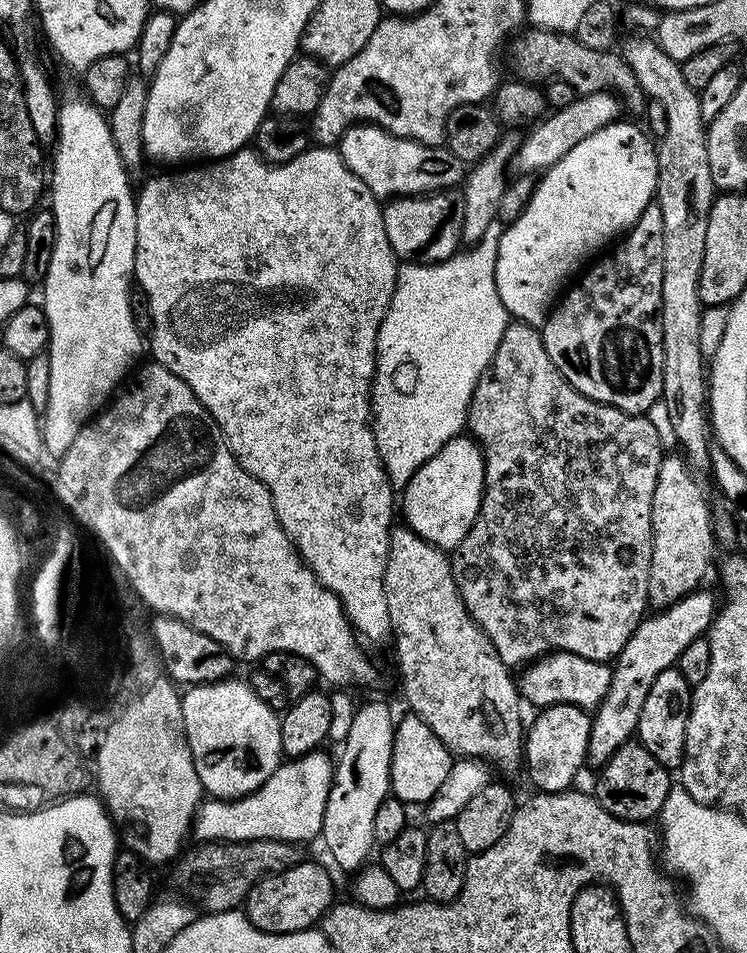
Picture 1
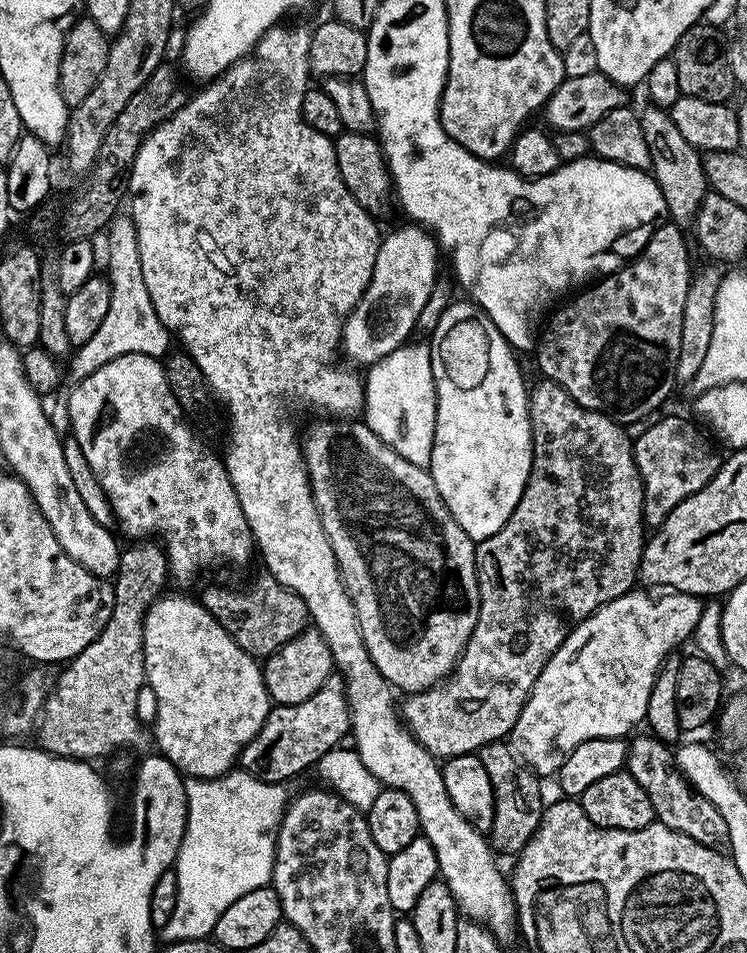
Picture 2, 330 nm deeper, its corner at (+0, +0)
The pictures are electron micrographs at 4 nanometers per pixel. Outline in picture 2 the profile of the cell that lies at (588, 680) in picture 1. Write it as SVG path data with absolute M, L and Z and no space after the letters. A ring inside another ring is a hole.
M640 735L631 737L626 771L634 778L634 782L638 782L638 786L642 786L642 790L646 790L646 798L650 798L650 806L654 806L656 820L670 826L670 830L694 838L694 842L702 842L707 848L727 845L726 818L718 814L718 806L714 806L714 802L710 802L701 792L692 789L691 784L676 766L675 751L656 736Z

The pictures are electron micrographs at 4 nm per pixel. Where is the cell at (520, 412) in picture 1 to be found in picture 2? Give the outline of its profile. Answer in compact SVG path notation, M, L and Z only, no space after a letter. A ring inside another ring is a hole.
M541 379L537 388L531 389L528 397L528 413L530 414L530 426L532 427L532 469L530 478L522 490L522 498L518 498L518 506L514 506L514 514L490 538L479 541L476 544L476 577L478 578L478 594L480 595L480 609L478 610L478 622L470 634L470 638L464 647L464 653L452 669L449 676L444 677L439 684L427 688L425 692L414 692L403 697L402 719L405 728L411 732L413 738L437 758L449 756L461 756L467 752L476 754L485 748L490 742L504 740L511 732L514 722L518 722L518 714L522 714L522 706L530 698L534 690L534 682L538 682L538 674L550 662L550 658L562 646L562 642L577 628L590 614L594 614L606 602L614 602L614 598L625 596L627 592L637 587L640 575L640 563L646 543L646 525L643 514L643 480L639 476L638 466L635 464L633 450L633 437L627 436L625 425L616 423L606 414L584 408L577 400L570 398L570 394L562 386L558 386L553 380Z

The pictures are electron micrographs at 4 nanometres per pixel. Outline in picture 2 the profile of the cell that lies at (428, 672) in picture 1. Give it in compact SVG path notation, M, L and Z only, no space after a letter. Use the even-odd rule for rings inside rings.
M324 418L321 424L316 424L305 435L302 440L304 449L304 464L308 467L308 481L312 487L312 497L316 503L316 509L322 522L322 530L334 550L334 558L338 562L340 577L344 583L344 588L350 594L354 602L354 610L358 614L358 626L362 634L362 642L374 662L378 666L378 674L386 678L386 682L391 684L393 689L401 693L411 694L414 692L425 692L427 688L432 688L439 684L444 677L449 676L460 656L464 653L466 642L478 622L478 610L480 609L480 595L478 594L478 578L476 577L476 544L454 522L446 502L442 502L442 494L438 494L438 486L434 486L434 478L428 468L414 466L414 462L406 462L402 454L398 454L374 430L370 430L368 425L356 418Z

